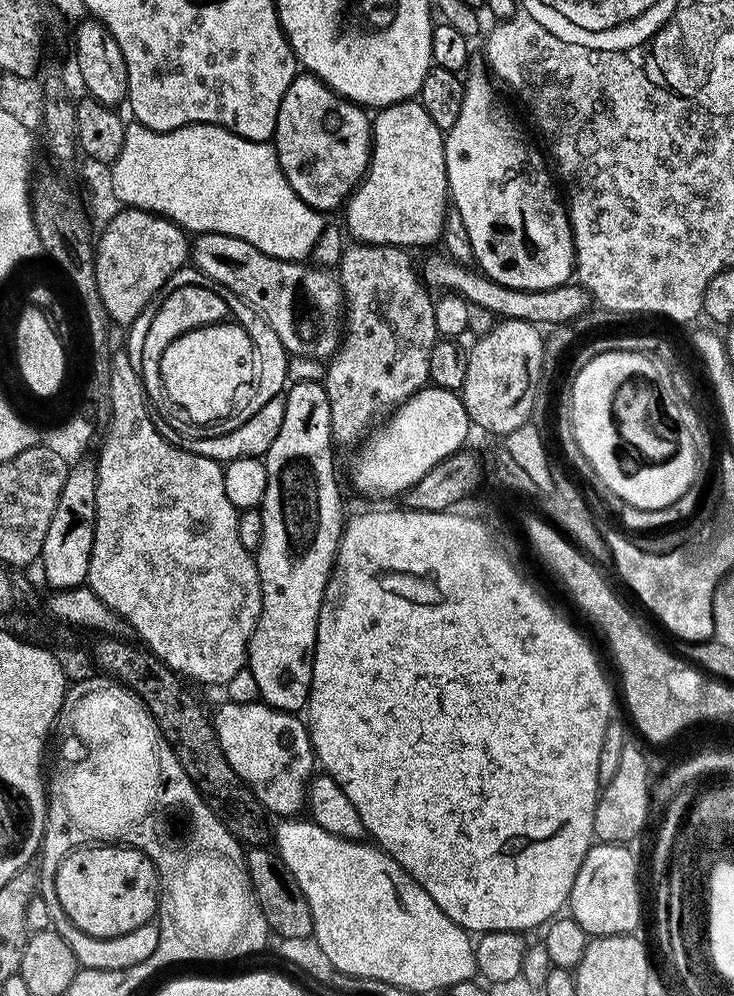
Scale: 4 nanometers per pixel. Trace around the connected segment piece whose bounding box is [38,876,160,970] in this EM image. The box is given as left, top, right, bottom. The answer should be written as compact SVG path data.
M44 876L44 889L38 894L42 898L42 902L46 902L46 910L50 910L52 931L57 932L62 938L66 938L66 943L69 944L70 950L74 950L74 958L79 962L81 968L126 970L130 966L138 966L138 962L146 962L146 958L150 958L150 954L154 954L154 950L158 950L159 923L149 922L117 936L91 936L81 930L62 910L62 902L58 902L56 893L56 880L48 880L48 876Z

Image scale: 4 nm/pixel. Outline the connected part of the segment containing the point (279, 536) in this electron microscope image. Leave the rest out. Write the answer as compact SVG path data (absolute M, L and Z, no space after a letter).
M304 380L287 389L286 392L286 418L282 418L282 430L278 430L278 438L274 438L274 446L265 452L262 459L266 466L266 494L264 501L260 503L262 514L262 546L254 554L258 578L260 579L260 617L256 623L254 634L248 643L248 655L246 666L250 674L254 674L254 682L258 684L260 700L283 712L299 713L307 705L308 691L312 685L312 655L316 649L316 635L318 634L318 618L320 607L324 601L324 591L328 585L328 576L332 572L332 565L336 562L336 551L340 545L340 536L344 532L346 515L344 516L344 500L340 497L340 484L336 481L336 464L332 461L332 423L330 422L330 398L326 394L323 383L312 380Z

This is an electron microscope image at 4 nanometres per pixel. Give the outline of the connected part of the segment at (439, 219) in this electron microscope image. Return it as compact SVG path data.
M415 99L411 100L402 100L399 104L390 104L386 108L379 109L375 113L374 119L372 120L372 159L368 165L368 170L364 174L364 179L360 181L358 187L353 191L352 195L348 197L346 201L346 209L348 208L348 213L345 214L344 220L346 223L348 223L348 228L350 231L352 231L352 237L351 239L356 242L363 242L365 244L390 244L398 248L402 248L405 250L413 250L412 248L420 248L423 246L423 244L432 244L441 239L441 232L444 229L444 216L445 212L448 211L450 207L450 193L448 191L448 175L446 174L446 154L444 153L444 138L445 133L442 131L441 128L438 126L434 126L434 118L430 118L430 114L426 114L426 110L422 107L419 102L417 102Z

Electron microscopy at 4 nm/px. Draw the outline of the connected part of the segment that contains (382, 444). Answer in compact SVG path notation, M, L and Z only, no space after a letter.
M425 386L399 405L394 415L396 420L389 422L388 432L373 431L360 446L362 448L355 449L357 452L352 464L352 480L355 488L366 496L401 497L435 464L447 460L467 445L464 443L468 440L470 421L463 399L455 391Z

